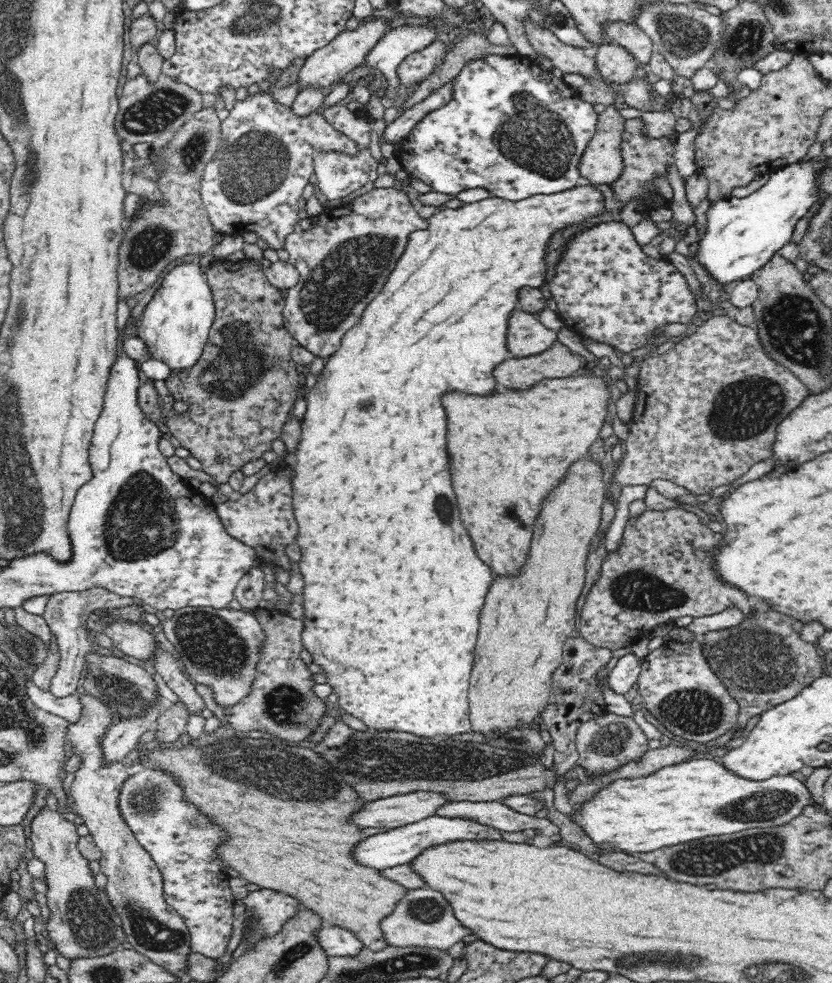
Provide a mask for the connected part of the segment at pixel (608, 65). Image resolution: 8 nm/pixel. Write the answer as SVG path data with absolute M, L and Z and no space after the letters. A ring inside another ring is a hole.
M607 41L598 46L595 56L599 73L609 82L628 82L635 78L637 60L626 48L619 44Z

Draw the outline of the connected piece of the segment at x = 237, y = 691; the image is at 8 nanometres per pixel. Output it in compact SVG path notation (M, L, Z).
M197 606L184 607L175 610L171 618L166 618L166 620L162 622L162 625L160 625L158 632L164 636L164 639L170 641L176 651L178 651L178 654L180 654L180 659L184 663L185 667L184 672L188 678L194 683L207 684L212 687L212 690L214 691L214 698L220 707L233 706L234 704L240 702L242 698L248 696L251 690L251 685L254 681L256 666L258 665L258 648L262 648L262 645L260 644L262 644L262 640L264 640L264 630L262 630L262 625L258 623L258 619L256 619L256 616L252 611L248 612L244 610L232 609L228 606L224 608Z

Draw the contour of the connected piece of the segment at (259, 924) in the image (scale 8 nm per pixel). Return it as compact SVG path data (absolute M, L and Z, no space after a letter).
M270 888L248 892L242 902L246 916L239 947L242 952L251 951L262 938L276 936L283 929L284 923L304 909L296 896Z

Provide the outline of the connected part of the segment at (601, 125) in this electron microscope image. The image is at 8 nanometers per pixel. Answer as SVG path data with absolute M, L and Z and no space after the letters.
M607 105L606 110L598 115L596 132L578 162L580 176L587 178L592 185L608 185L622 174L620 142L624 120L617 105Z

